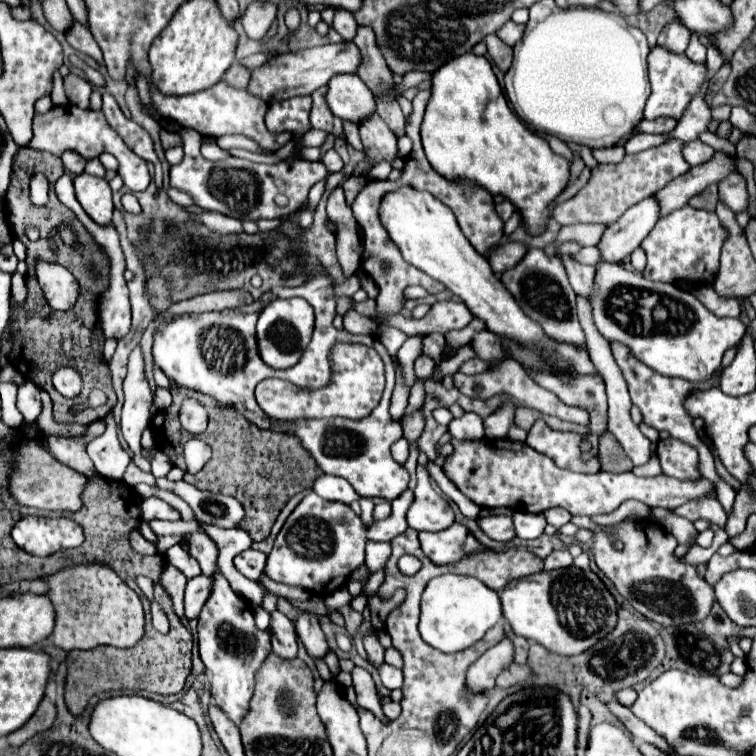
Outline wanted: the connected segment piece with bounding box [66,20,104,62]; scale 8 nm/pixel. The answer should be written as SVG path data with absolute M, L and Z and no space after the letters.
M72 20L72 28L68 28L68 32L66 32L66 40L68 40L68 44L70 44L74 50L84 52L84 54L92 56L92 58L98 60L98 62L104 62L104 60L102 60L100 46L98 46L96 40L92 38L90 30L88 30L84 24L80 24L78 20Z

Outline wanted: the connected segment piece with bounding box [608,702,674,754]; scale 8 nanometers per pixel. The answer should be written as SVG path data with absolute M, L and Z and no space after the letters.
M616 702L608 704L608 708L610 708L610 712L614 712L614 714L620 718L620 722L624 724L624 728L626 728L634 738L638 738L638 740L642 740L642 742L648 742L648 744L656 746L658 750L662 750L662 752L666 752L666 754L674 754L674 750L670 748L670 744L668 744L658 732L654 732L652 728L648 728L640 718L636 718L636 716L630 712L630 708L626 708L626 706L622 706L622 704L616 704Z

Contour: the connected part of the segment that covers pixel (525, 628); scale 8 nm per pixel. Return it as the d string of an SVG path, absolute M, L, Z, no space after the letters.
M570 566L570 568L550 570L550 572L544 570L544 572L514 580L506 584L506 588L500 592L500 602L502 602L502 614L516 636L524 636L526 640L536 640L546 650L562 656L582 654L584 650L592 648L600 638L604 638L616 626L616 620L618 620L616 602L612 594L606 590L606 586L590 568L582 570L582 568Z

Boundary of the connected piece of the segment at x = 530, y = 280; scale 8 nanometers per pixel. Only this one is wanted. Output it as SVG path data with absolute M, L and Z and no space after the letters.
M528 248L528 252L524 254L524 260L520 260L520 264L516 264L516 268L510 268L508 272L502 274L502 284L512 292L512 296L520 304L520 308L532 320L536 320L550 338L564 342L564 344L574 344L576 348L586 350L584 330L582 330L576 310L574 310L576 294L568 282L568 276L566 276L566 270L564 270L560 258L548 258L544 254L544 250Z

